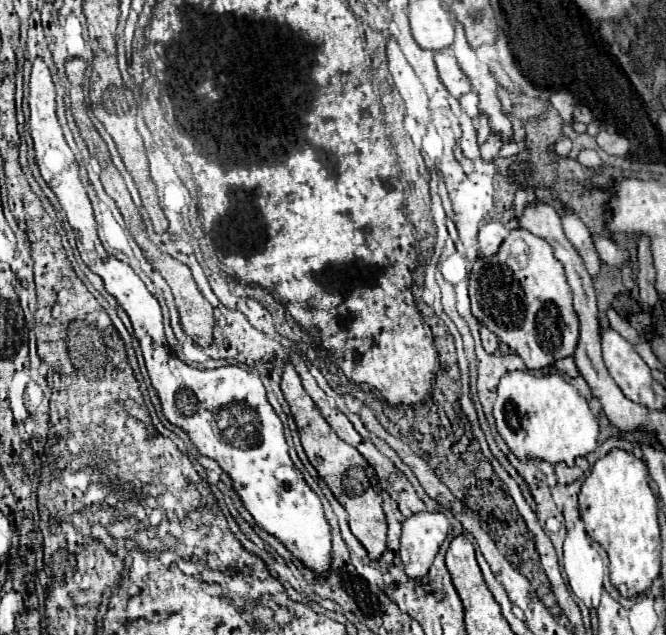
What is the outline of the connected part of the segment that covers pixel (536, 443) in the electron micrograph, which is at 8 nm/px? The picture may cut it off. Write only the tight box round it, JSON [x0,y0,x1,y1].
[494,369,598,465]

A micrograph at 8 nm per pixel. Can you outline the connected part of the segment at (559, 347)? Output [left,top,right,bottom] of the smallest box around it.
[470,229,578,369]

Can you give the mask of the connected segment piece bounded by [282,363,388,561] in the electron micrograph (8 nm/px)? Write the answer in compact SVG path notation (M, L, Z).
M286 363L284 375L282 375L282 391L286 401L290 403L290 411L296 419L298 433L302 447L310 459L310 463L316 467L320 477L326 481L334 497L340 501L340 505L350 515L350 529L356 535L356 539L366 547L372 561L380 559L380 555L386 551L386 517L382 511L382 495L380 495L380 483L376 477L374 467L358 453L356 447L342 441L334 429L326 423L318 407L314 405L312 397L304 391L300 375L296 373L292 363Z

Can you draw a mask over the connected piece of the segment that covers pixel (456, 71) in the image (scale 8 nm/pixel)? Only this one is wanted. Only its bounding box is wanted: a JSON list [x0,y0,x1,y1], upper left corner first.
[436,53,472,97]

